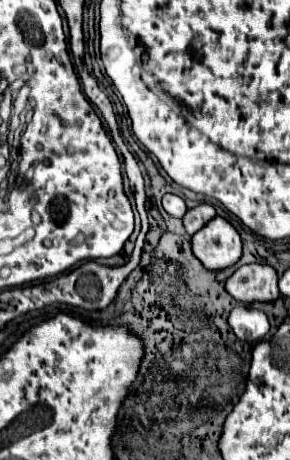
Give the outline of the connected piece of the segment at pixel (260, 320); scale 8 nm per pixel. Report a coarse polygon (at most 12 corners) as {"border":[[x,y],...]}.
{"border":[[242,303],[228,323],[246,343],[262,341],[270,331],[260,309]]}

